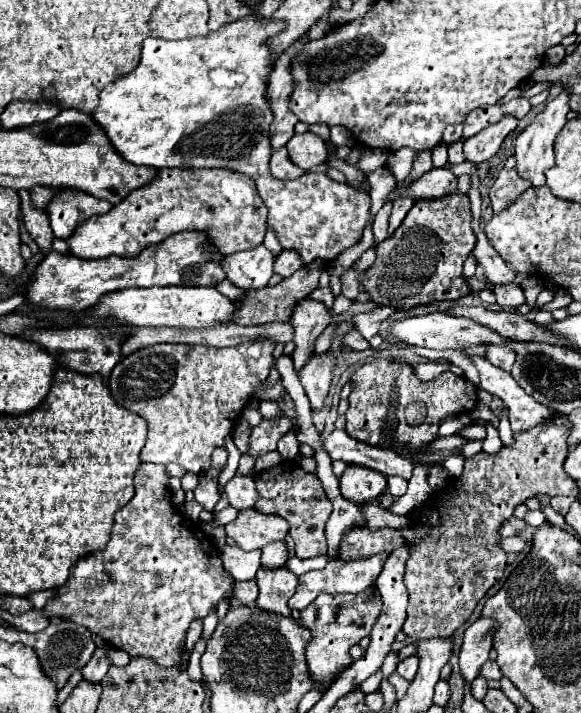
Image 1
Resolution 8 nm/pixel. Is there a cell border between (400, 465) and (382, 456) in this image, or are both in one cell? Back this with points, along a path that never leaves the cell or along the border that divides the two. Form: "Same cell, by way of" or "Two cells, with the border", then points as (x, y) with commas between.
Same cell, by way of (391, 462)

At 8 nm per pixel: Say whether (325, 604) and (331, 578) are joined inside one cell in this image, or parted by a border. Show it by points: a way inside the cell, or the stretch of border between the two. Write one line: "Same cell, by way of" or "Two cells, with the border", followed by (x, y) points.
Two cells, with the border (301, 612), (321, 594), (356, 594), (375, 585)

